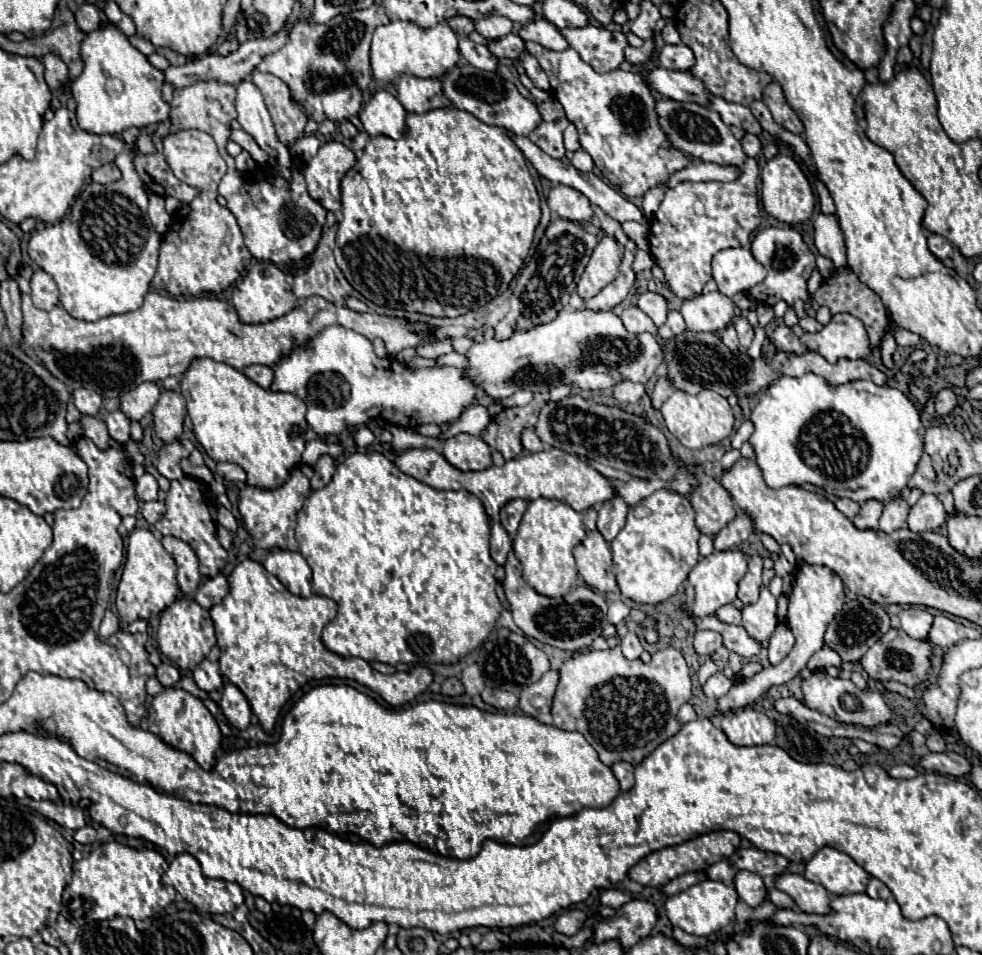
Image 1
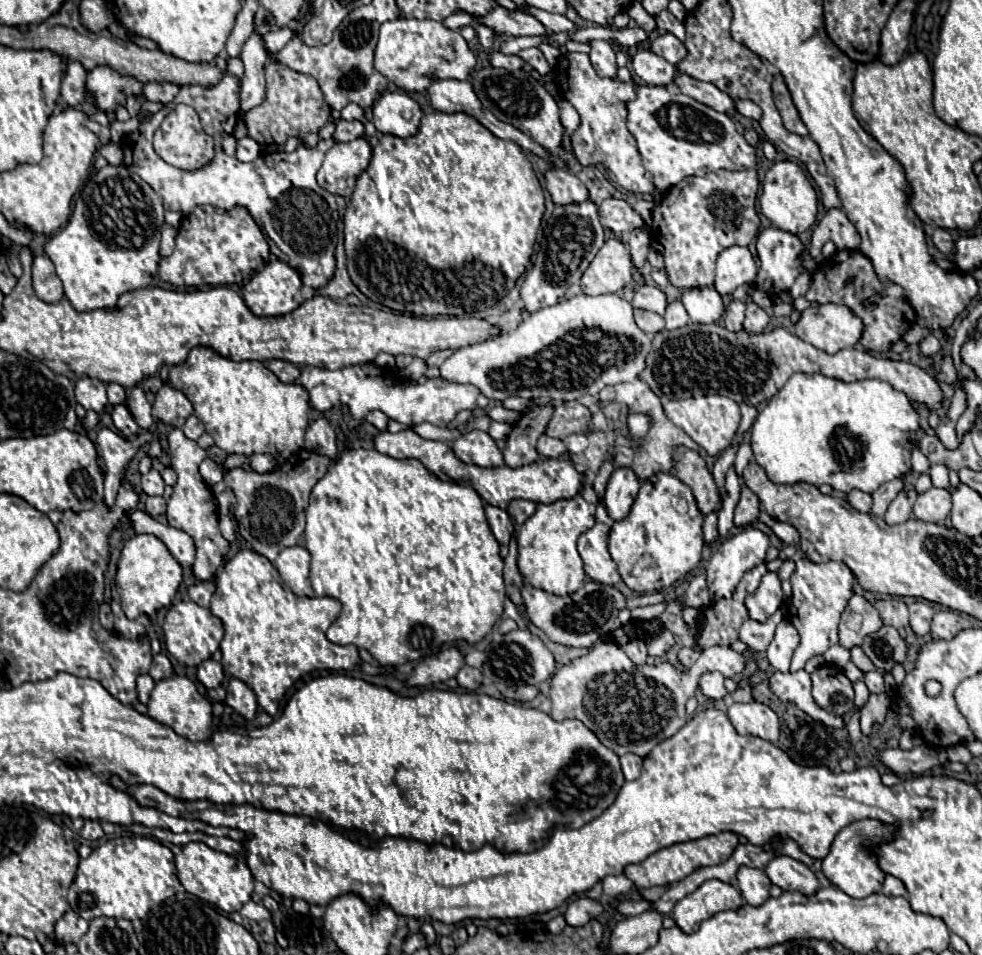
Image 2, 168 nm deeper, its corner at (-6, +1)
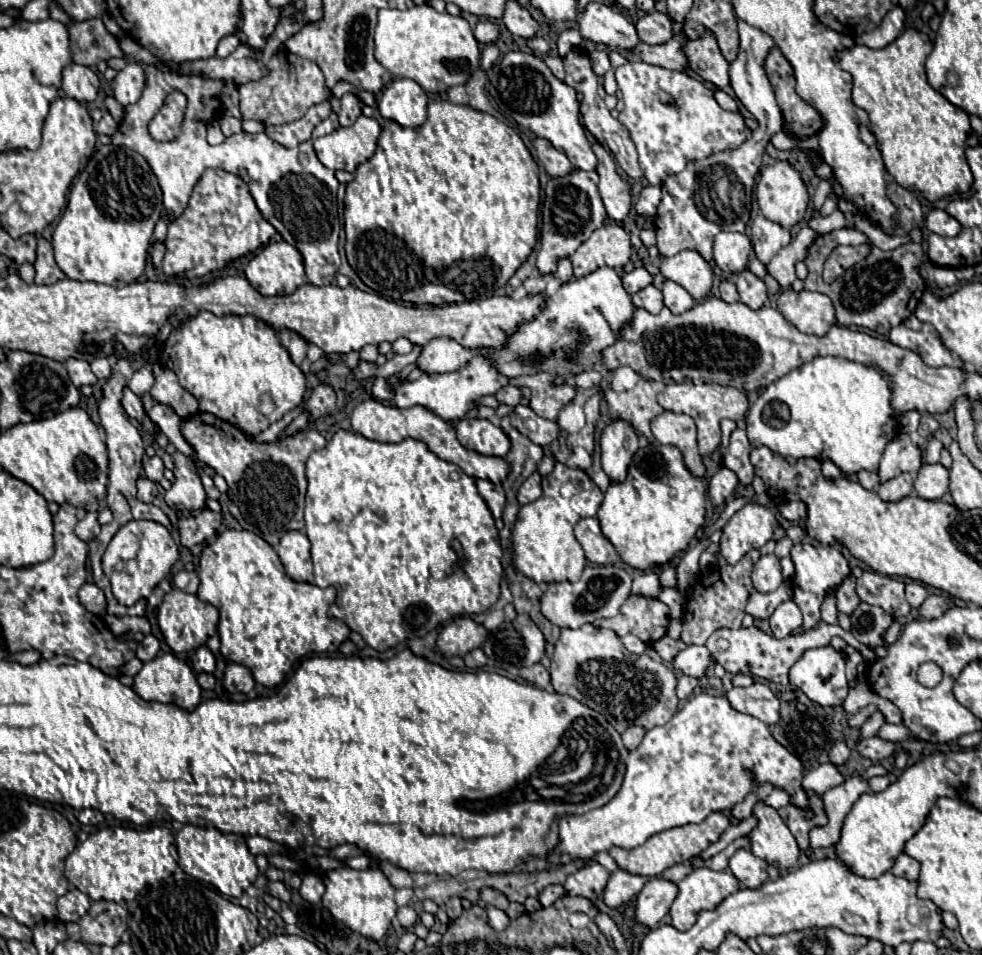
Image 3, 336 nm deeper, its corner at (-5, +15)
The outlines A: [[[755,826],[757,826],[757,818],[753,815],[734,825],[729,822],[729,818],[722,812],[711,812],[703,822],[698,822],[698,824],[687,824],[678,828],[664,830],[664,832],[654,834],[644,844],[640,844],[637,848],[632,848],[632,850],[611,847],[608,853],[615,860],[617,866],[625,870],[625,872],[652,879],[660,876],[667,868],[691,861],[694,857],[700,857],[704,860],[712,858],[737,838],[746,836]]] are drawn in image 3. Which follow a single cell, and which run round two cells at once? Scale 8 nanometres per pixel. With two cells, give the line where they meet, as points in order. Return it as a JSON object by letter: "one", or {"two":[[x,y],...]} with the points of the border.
{"A":{"two":[[731,823],[716,841],[703,849],[698,856]]}}

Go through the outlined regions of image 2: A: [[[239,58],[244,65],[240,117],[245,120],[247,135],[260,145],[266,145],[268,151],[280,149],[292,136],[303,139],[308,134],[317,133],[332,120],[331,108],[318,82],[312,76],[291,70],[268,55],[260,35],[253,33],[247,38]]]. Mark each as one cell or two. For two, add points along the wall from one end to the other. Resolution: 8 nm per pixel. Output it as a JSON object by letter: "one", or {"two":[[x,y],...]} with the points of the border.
{"A":{"two":[[270,56],[264,64],[266,97],[261,104],[252,108],[244,118]]}}

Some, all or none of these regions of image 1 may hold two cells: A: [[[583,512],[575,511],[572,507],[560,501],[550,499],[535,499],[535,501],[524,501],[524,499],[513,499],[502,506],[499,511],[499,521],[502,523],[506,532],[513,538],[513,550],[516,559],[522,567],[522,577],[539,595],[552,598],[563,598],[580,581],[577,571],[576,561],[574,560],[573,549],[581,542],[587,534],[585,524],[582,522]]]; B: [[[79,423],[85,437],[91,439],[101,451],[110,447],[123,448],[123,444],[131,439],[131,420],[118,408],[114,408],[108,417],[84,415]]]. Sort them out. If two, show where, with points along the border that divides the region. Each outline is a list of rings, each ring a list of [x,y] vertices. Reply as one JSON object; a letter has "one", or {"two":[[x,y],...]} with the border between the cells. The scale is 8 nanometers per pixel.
{"A":{"two":[[527,502],[520,520],[514,537]]},"B":{"two":[[104,417],[107,432],[115,440],[123,443]]}}

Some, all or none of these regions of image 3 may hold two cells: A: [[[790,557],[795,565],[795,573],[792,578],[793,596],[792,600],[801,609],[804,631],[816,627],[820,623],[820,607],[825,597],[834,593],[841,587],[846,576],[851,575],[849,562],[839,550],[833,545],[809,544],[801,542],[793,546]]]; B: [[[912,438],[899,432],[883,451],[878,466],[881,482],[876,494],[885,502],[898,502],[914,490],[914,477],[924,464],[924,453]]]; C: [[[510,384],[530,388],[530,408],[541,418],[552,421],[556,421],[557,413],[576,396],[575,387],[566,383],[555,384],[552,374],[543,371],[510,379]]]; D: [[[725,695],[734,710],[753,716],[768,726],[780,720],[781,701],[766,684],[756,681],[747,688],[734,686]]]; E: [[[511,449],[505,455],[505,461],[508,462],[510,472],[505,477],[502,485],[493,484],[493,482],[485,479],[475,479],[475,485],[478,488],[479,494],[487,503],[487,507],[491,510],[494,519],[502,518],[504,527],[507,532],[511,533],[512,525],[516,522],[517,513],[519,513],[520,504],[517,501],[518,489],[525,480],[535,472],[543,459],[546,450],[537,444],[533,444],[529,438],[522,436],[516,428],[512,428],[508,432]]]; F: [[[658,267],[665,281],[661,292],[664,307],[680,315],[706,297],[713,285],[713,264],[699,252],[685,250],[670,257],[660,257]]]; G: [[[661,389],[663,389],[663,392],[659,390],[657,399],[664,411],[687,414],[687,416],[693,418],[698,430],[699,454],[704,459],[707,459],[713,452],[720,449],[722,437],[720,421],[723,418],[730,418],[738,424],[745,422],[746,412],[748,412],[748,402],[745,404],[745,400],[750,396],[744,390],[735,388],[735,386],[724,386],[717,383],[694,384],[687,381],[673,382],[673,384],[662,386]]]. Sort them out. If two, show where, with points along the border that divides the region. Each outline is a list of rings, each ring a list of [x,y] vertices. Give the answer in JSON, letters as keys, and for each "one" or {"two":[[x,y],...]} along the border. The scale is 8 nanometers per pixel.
{"A":"one","B":{"two":[[914,475],[904,472],[881,482]]},"C":"one","D":"one","E":{"two":[[502,484],[505,493],[502,517]]},"F":{"two":[[665,279],[678,283],[696,300]]},"G":"one"}

